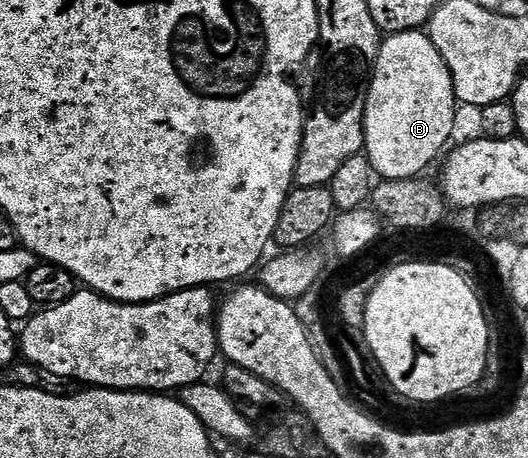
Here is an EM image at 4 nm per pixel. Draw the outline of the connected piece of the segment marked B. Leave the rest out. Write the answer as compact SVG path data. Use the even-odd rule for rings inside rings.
M405 30L383 37L374 62L374 73L370 76L364 116L364 153L375 175L382 180L425 175L426 169L437 160L438 153L440 158L451 145L454 106L456 99L448 64L444 64L440 52L436 52L436 44L432 44L429 33Z

